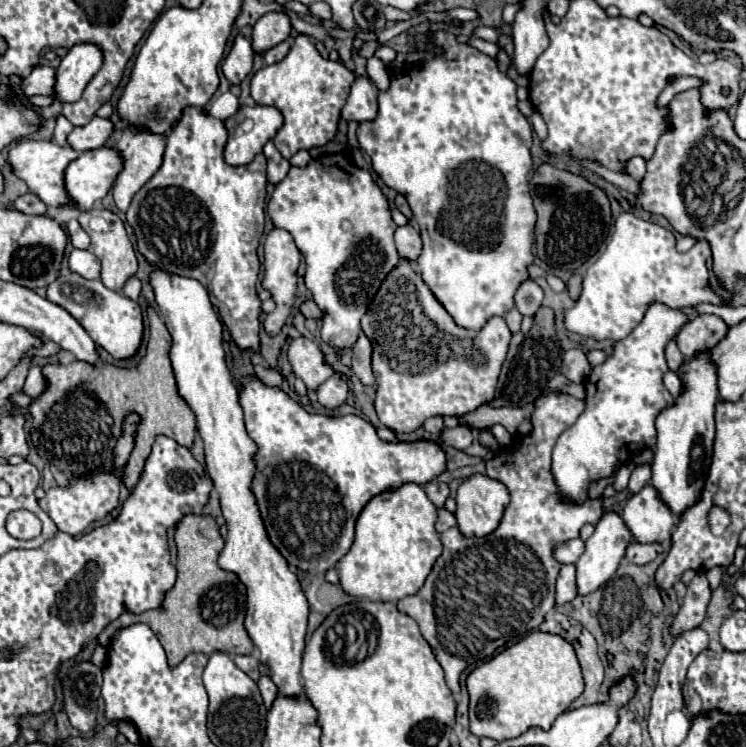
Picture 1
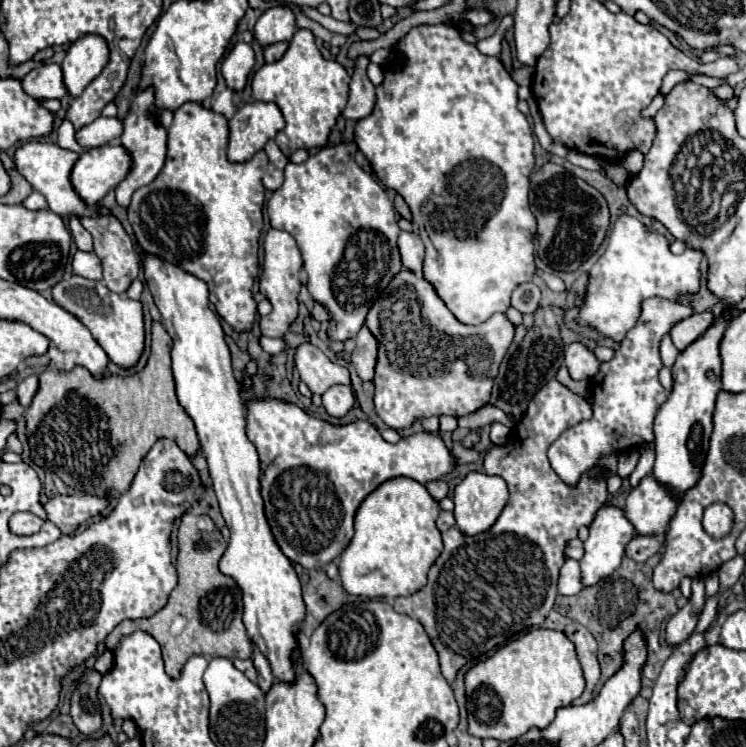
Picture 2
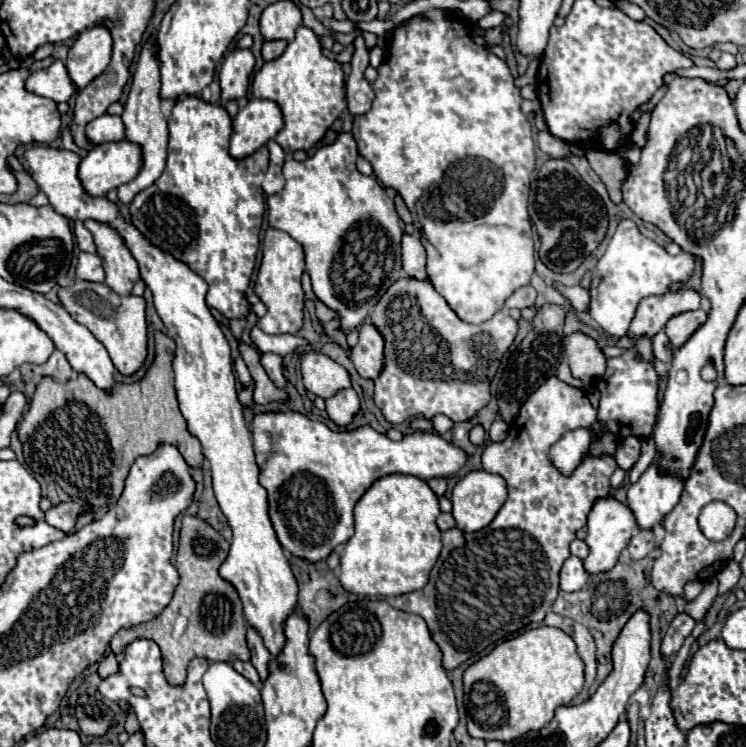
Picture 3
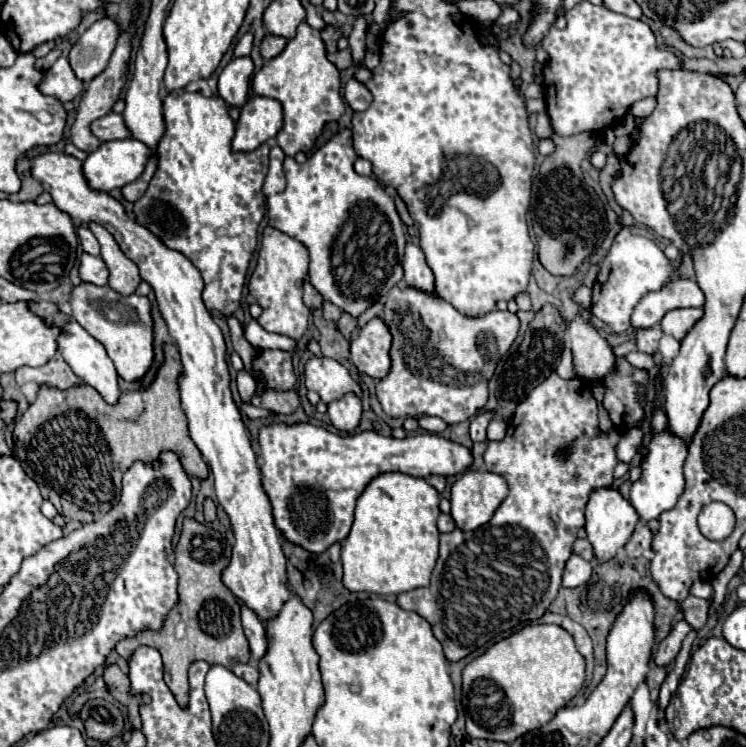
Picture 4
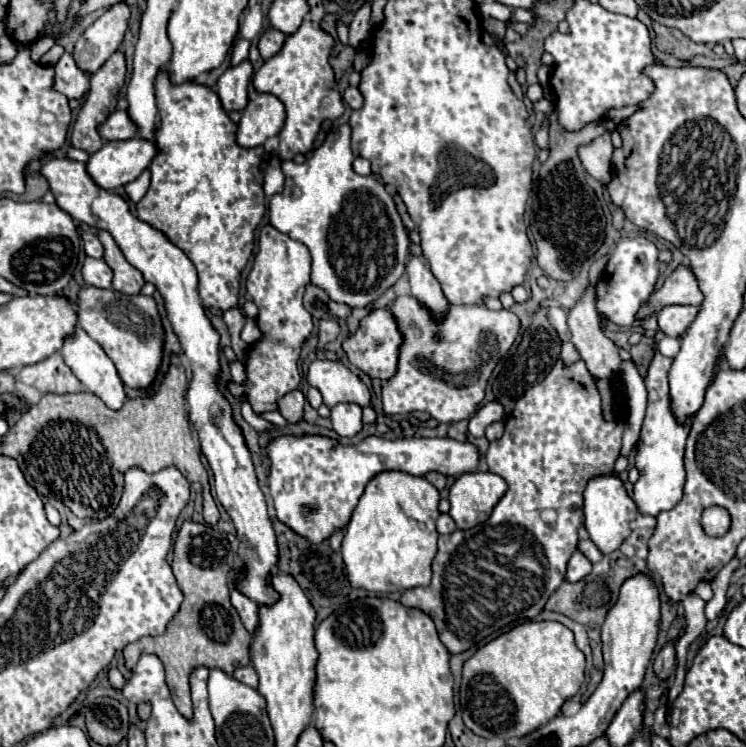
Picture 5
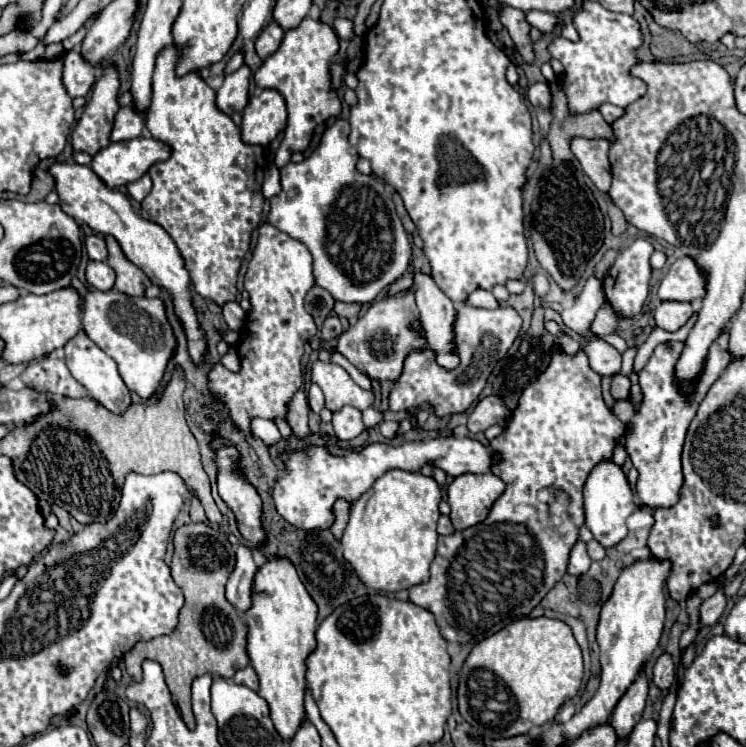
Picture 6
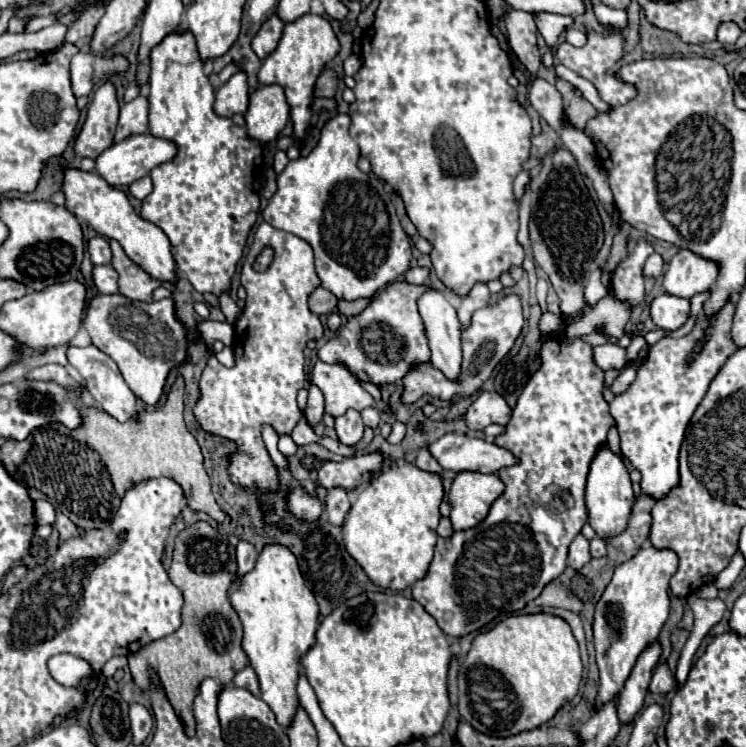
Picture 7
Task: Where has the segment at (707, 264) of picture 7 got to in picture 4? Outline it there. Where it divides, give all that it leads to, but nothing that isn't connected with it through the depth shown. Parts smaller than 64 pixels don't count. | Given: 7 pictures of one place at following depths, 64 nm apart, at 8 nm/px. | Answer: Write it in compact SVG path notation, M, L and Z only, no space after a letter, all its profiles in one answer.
M676 278L660 292L650 292L640 300L632 314L632 328L652 328L666 312L676 308L702 308L704 294L694 280Z

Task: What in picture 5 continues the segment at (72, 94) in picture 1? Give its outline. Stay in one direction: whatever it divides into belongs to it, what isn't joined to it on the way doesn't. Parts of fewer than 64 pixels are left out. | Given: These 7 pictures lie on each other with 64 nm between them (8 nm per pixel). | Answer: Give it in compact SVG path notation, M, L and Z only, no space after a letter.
M114 4L94 24L86 28L74 46L74 60L86 74L94 74L118 50L130 18L130 6Z

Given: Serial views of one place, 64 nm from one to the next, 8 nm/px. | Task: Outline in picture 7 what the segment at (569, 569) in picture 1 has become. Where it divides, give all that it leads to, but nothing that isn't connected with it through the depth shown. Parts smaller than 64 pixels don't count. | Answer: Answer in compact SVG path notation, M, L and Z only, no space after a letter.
M578 534L578 536L574 538L574 542L570 544L568 566L580 570L584 564L588 564L590 558L592 558L592 556L590 556L590 550L588 550L588 540L586 540L582 534Z

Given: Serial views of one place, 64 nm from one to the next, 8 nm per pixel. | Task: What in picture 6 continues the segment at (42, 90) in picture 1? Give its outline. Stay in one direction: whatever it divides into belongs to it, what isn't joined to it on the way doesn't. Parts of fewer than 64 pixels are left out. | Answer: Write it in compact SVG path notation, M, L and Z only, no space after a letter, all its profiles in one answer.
M66 52L62 80L64 80L66 92L72 98L86 96L96 80L96 66L90 66L88 62L84 62L78 52Z

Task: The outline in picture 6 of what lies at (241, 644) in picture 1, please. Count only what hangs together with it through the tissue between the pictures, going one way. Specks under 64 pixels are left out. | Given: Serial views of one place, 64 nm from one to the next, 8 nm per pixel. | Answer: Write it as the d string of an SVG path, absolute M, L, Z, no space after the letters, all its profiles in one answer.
M184 524L174 534L174 556L172 556L172 578L184 592L184 606L180 610L178 624L172 634L160 636L154 640L146 640L134 644L134 648L124 656L126 672L134 678L142 678L142 660L150 658L160 662L166 684L170 688L172 700L176 708L180 708L180 716L190 730L194 730L194 714L190 702L190 684L200 674L214 674L232 678L238 668L248 666L246 654L246 638L248 628L242 622L240 612L226 600L226 582L234 570L236 556L232 544L228 542L228 534L210 528L208 524Z

